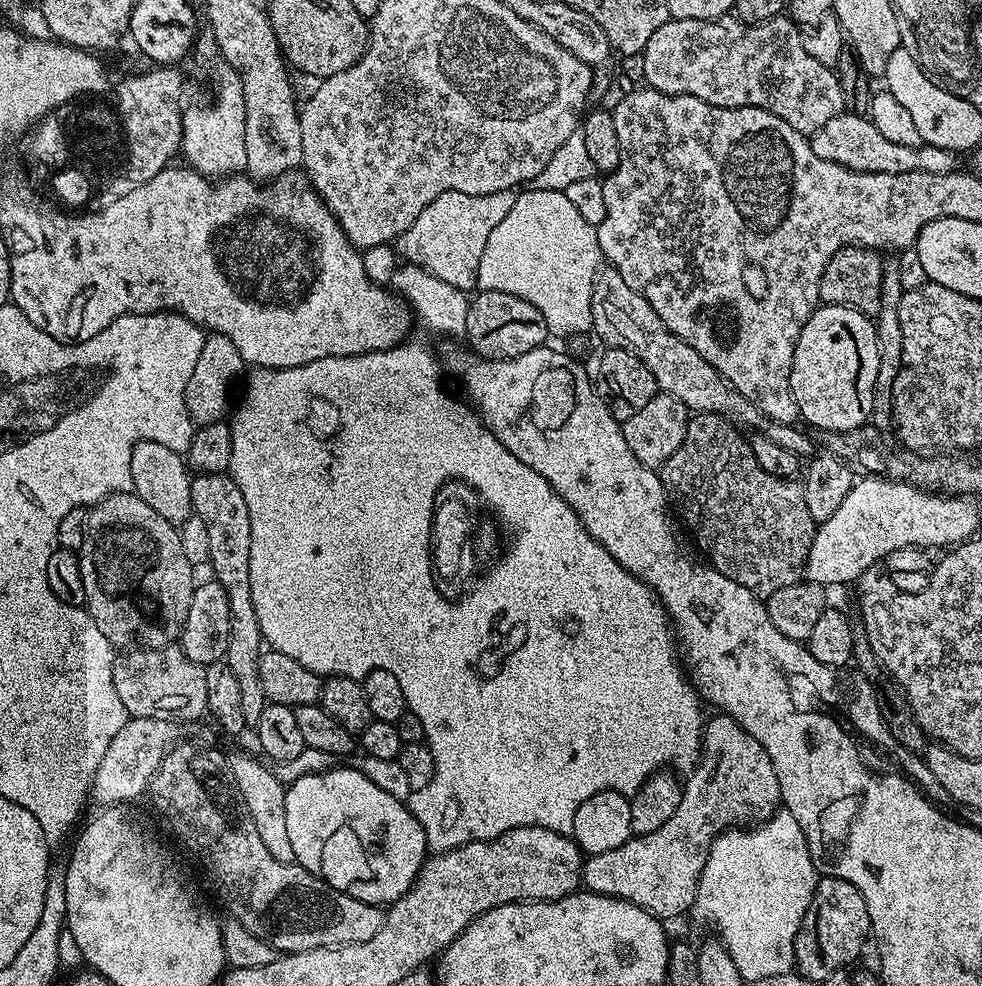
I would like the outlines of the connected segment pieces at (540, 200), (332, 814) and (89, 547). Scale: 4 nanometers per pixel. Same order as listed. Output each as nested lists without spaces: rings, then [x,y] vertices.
[[[534,187],[524,191],[510,206],[510,214],[490,230],[475,287],[514,294],[538,306],[553,337],[568,336],[575,328],[591,329],[594,282],[602,267],[596,225],[578,214],[564,192]]]
[[[333,766],[328,769],[328,771],[306,774],[305,777],[298,778],[293,784],[287,785],[286,831],[294,837],[298,863],[300,863],[307,872],[315,872],[317,874],[328,874],[324,872],[332,872],[332,876],[330,875],[330,883],[333,888],[347,890],[354,898],[358,898],[367,904],[391,906],[398,898],[402,898],[402,894],[406,894],[410,890],[412,883],[416,881],[416,875],[418,875],[420,869],[424,867],[425,859],[429,855],[426,834],[422,830],[418,818],[414,818],[414,814],[408,809],[407,803],[398,798],[394,798],[393,794],[388,794],[385,790],[382,790],[381,787],[376,786],[374,782],[370,782],[370,779],[366,778],[365,774],[360,773],[355,766],[349,766],[349,768]]]
[[[133,491],[115,492],[88,508],[86,538],[78,549],[82,586],[86,590],[84,604],[90,618],[94,618],[94,626],[106,634],[111,645],[128,646],[135,642],[141,648],[167,648],[179,641],[186,614],[190,614],[194,579],[192,564],[176,532],[177,525],[162,518],[154,506],[142,502]]]

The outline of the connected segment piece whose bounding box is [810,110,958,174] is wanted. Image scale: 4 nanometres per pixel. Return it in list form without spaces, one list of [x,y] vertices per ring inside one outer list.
[[[847,110],[830,118],[826,126],[811,133],[812,149],[818,158],[826,158],[826,162],[834,162],[838,166],[846,166],[859,172],[889,172],[890,174],[906,174],[907,172],[929,172],[930,174],[946,174],[957,171],[956,156],[951,147],[939,144],[921,143],[918,148],[902,146],[898,142],[890,142],[882,134],[878,134],[878,126],[874,126],[867,116],[855,116]]]

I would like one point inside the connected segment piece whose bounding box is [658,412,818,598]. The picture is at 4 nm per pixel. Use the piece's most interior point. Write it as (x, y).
(755, 528)

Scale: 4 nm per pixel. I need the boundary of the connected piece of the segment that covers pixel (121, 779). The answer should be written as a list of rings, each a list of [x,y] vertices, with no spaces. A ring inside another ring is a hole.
[[[129,717],[103,754],[92,779],[91,803],[98,808],[115,807],[149,789],[153,775],[171,744],[179,741],[180,728],[173,719]]]

